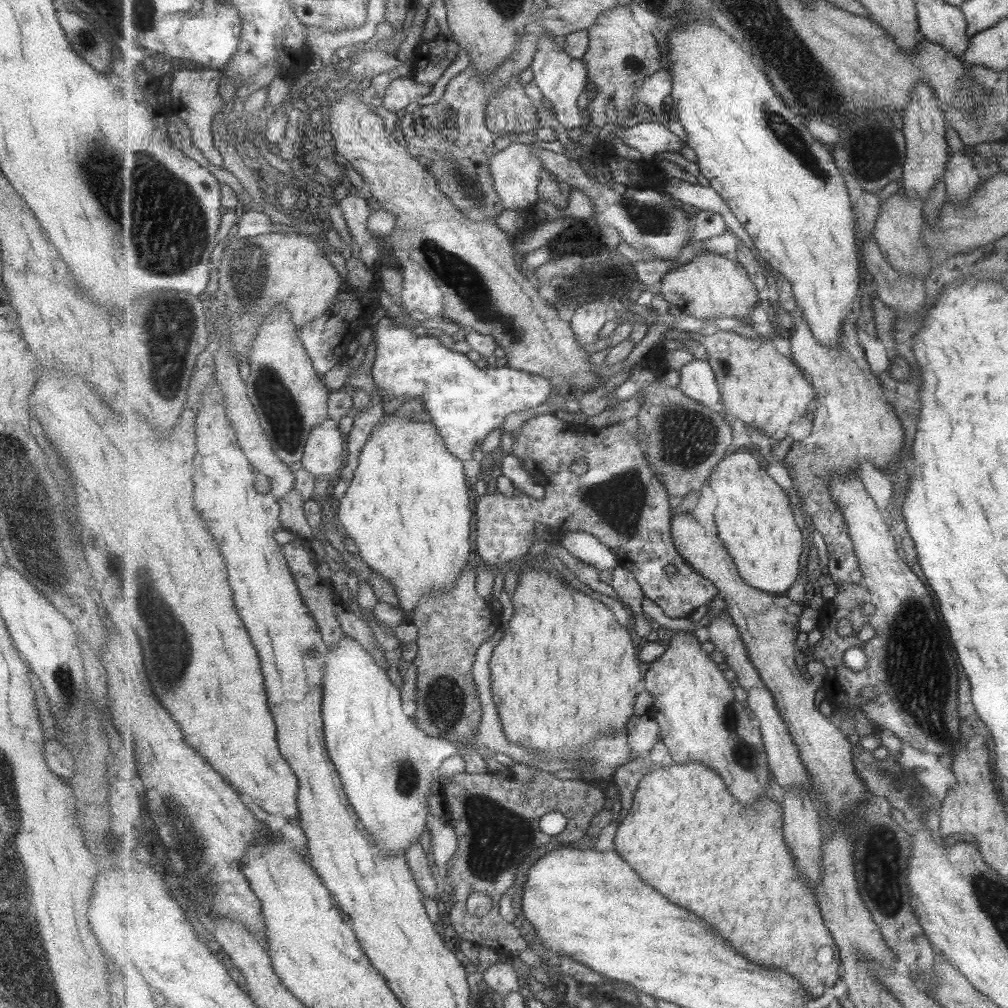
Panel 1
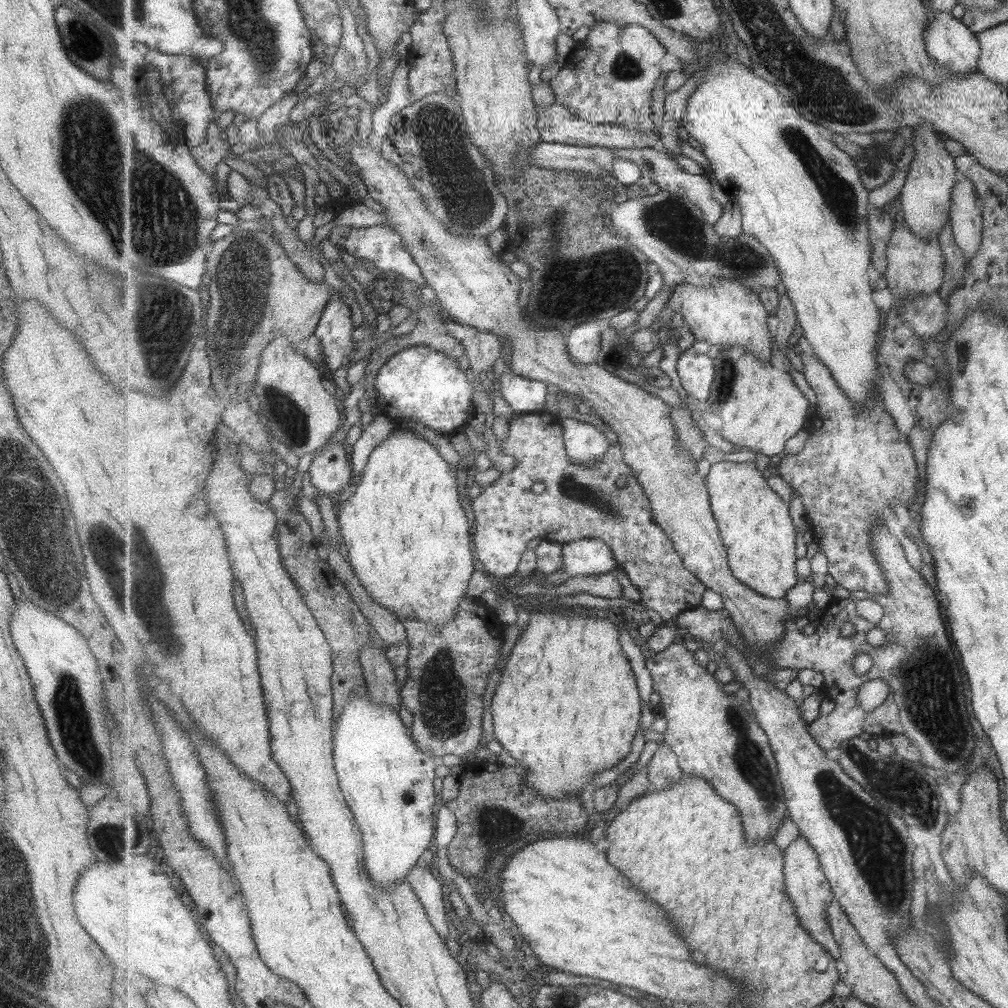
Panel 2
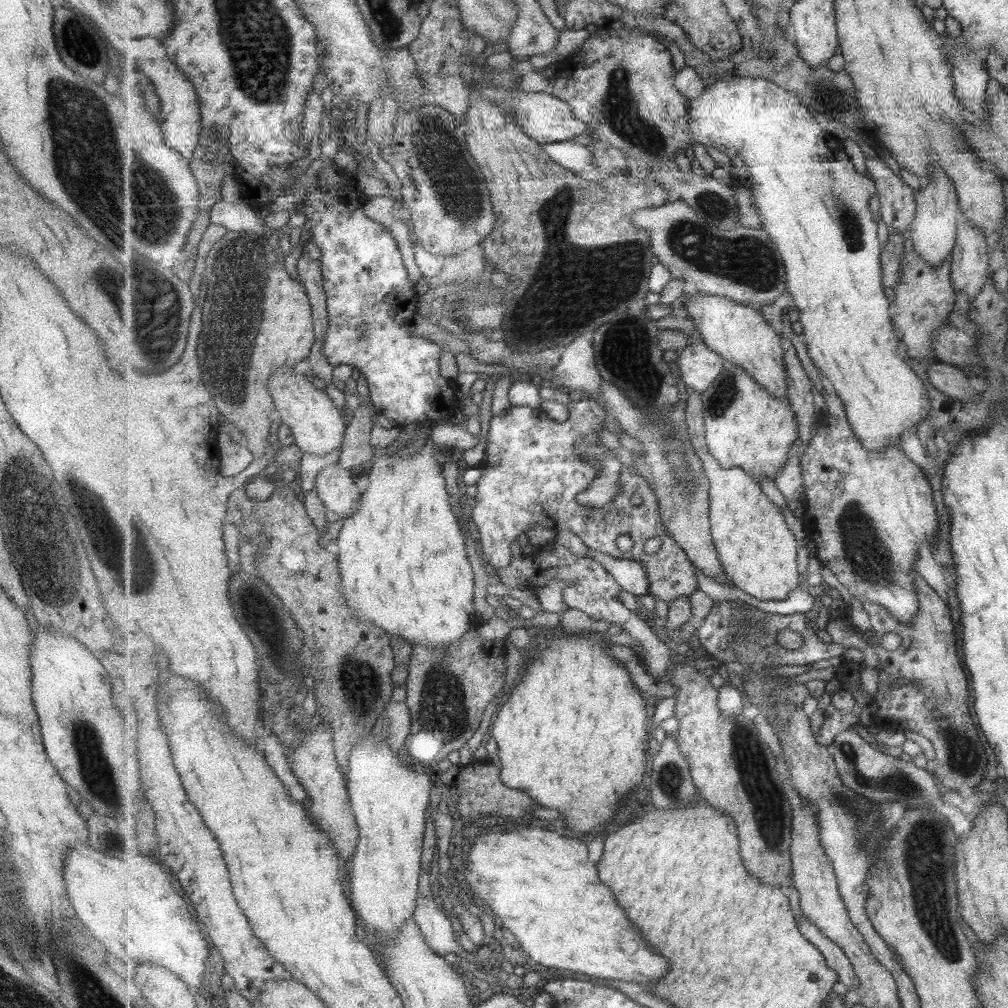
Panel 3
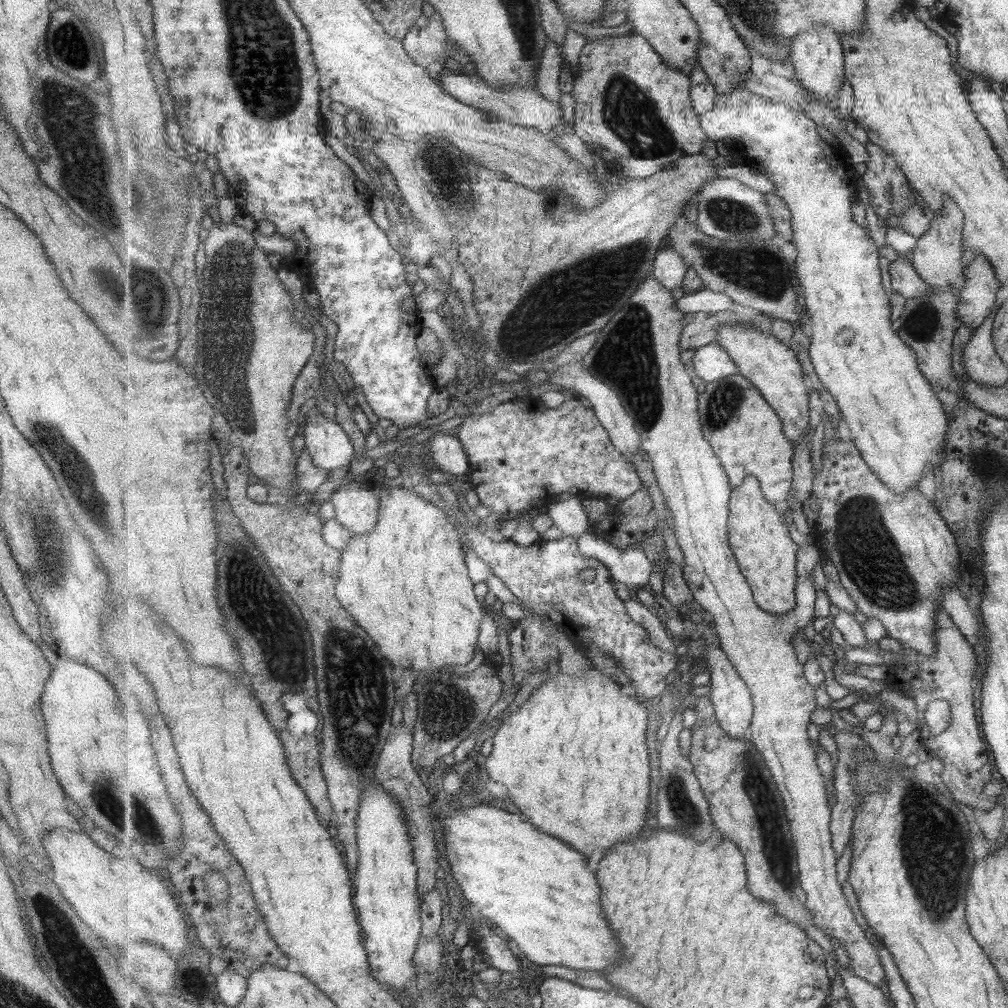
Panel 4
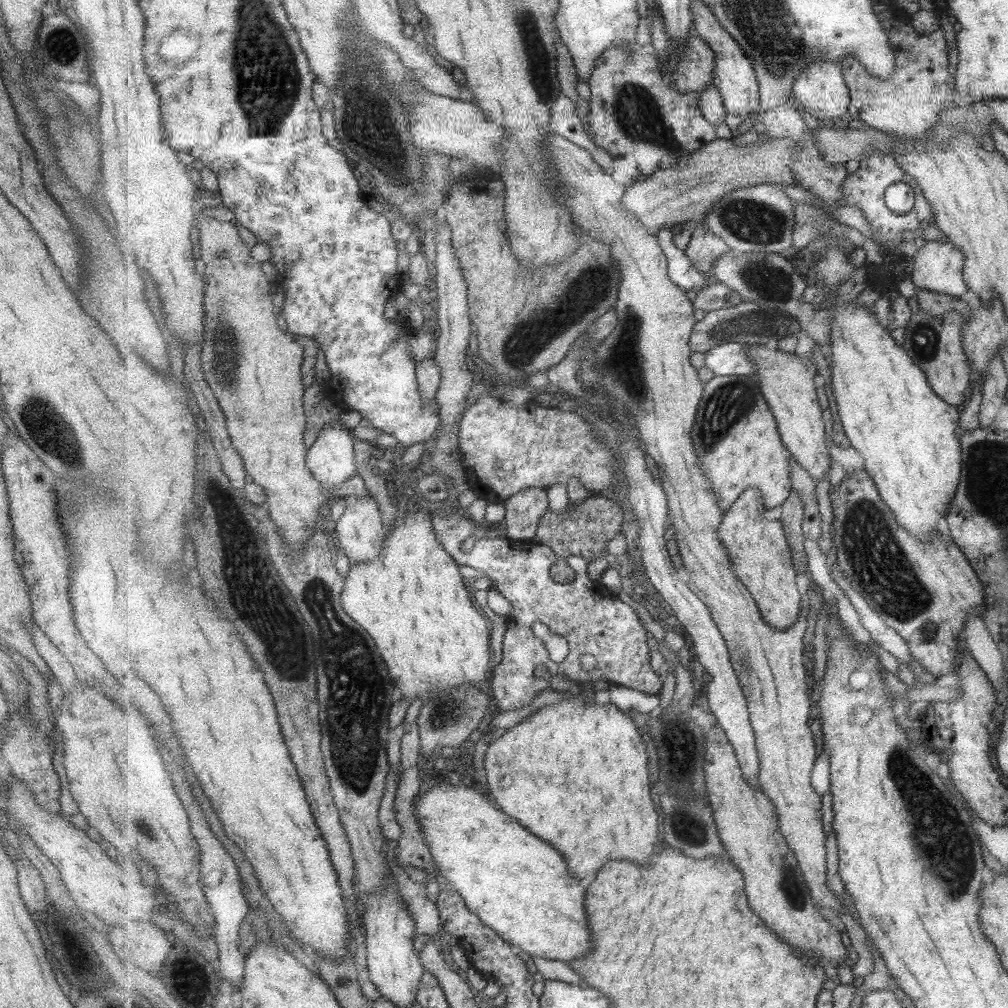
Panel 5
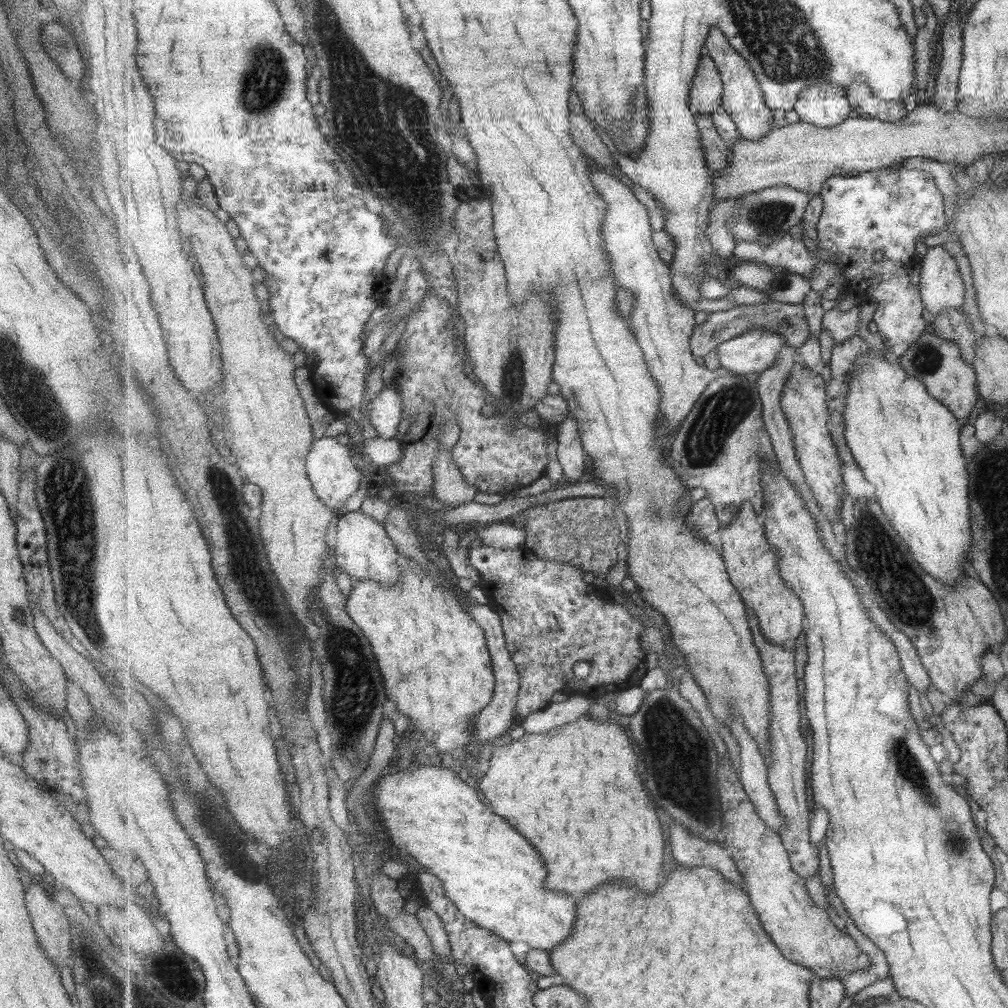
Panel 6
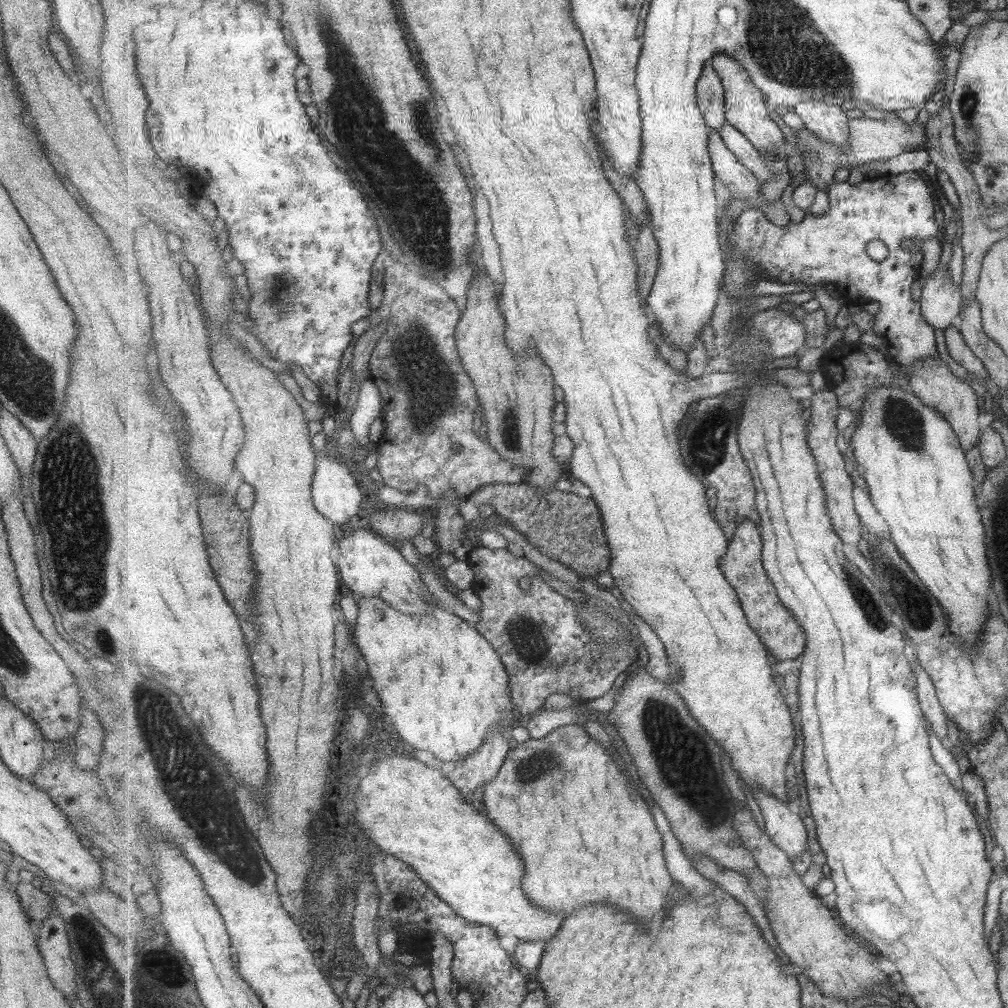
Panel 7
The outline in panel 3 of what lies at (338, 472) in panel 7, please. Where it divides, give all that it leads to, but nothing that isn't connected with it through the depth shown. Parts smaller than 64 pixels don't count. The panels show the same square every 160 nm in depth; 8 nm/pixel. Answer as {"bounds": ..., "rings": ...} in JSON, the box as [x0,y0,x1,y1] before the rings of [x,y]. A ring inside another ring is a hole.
{"bounds":[267,369,349,456],"rings":[[[292,369],[276,370],[276,373],[270,378],[270,382],[267,385],[270,386],[270,391],[275,399],[277,421],[289,426],[294,436],[295,444],[300,446],[304,453],[325,456],[326,454],[333,454],[338,450],[342,450],[346,440],[349,420],[348,417],[344,417],[331,398],[328,397],[325,389],[318,389],[308,376],[305,376],[304,373],[292,372]]]}

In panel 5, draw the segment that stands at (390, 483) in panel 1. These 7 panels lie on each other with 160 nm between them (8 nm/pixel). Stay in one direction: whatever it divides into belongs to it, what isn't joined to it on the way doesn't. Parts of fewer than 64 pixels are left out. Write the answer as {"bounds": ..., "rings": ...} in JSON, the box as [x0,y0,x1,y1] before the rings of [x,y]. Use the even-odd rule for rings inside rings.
{"bounds":[342,506,493,702],"rings":[[[414,506],[387,528],[386,544],[379,559],[352,564],[342,594],[343,608],[374,638],[395,686],[401,688],[407,702],[443,695],[463,685],[487,687],[493,675],[490,620],[471,604],[470,583],[461,576],[459,564],[439,542],[434,520],[429,517],[429,511]]]}

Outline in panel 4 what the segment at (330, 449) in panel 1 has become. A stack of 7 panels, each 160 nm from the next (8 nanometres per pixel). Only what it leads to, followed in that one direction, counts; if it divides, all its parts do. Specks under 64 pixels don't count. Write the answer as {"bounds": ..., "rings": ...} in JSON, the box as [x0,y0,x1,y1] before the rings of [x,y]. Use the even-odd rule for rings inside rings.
{"bounds":[330,481,379,535],"rings":[[[362,481],[344,483],[330,501],[335,508],[335,518],[354,535],[373,532],[378,525],[379,497]]]}

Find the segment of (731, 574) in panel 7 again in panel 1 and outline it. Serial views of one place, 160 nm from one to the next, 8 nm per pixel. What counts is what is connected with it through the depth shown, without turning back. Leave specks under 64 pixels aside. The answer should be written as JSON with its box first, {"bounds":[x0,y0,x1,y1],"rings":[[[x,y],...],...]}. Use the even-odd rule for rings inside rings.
{"bounds":[709,449,803,595],"rings":[[[747,449],[725,457],[709,481],[717,498],[713,511],[717,534],[738,566],[739,574],[758,590],[785,595],[799,580],[803,554],[803,534],[787,492],[767,474],[764,462]]]}

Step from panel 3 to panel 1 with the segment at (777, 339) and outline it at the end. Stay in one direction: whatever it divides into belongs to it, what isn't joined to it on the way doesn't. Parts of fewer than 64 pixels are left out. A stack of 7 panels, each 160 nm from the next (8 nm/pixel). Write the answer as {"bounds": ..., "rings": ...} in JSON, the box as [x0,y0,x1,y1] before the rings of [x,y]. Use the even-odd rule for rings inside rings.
{"bounds":[659,250,759,325],"rings":[[[702,250],[695,260],[663,276],[659,297],[697,318],[733,318],[744,325],[753,323],[750,312],[759,302],[759,291],[751,282],[749,272],[733,256]]]}

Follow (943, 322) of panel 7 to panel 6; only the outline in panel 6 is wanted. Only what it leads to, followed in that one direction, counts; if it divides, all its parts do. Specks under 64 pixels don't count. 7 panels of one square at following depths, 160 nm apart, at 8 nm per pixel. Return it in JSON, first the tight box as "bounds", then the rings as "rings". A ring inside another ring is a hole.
{"bounds":[919,245,964,316],"rings":[[[928,245],[922,259],[919,287],[929,316],[959,308],[964,303],[964,288],[957,266],[941,245]]]}

